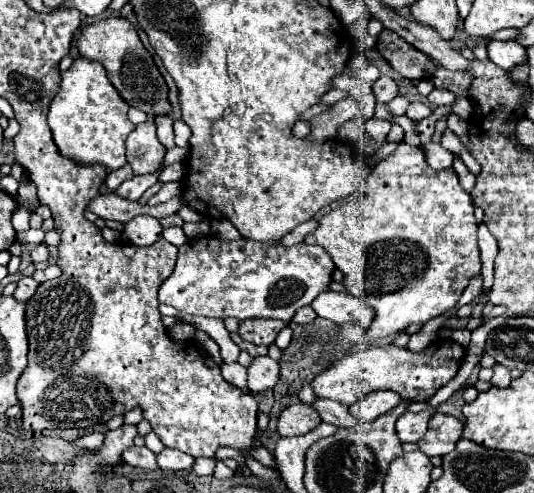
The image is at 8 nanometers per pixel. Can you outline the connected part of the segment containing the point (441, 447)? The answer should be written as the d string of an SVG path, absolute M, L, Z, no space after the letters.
M433 413L431 421L429 421L429 429L423 435L423 439L419 439L419 449L433 457L433 455L447 455L455 449L457 441L461 439L463 433L463 423L453 417L453 415L445 415L445 413Z

